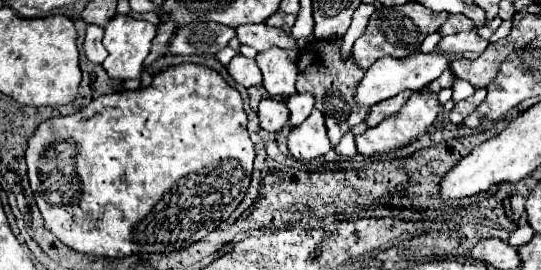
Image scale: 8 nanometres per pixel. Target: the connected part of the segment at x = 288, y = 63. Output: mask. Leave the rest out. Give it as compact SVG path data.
M272 47L256 55L256 65L262 71L262 85L270 95L288 97L296 93L294 89L298 77L296 55L298 51L284 51L278 47Z

